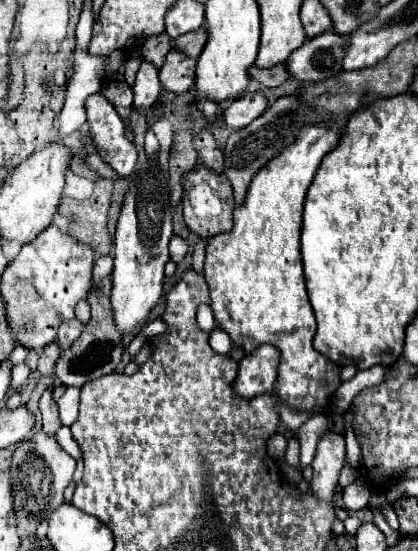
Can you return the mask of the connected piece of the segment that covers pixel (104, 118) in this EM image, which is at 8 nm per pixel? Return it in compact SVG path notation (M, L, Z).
M98 92L88 96L86 100L88 112L88 126L94 136L96 148L100 150L102 158L120 174L132 176L136 172L136 148L124 136L124 124L116 114L114 106Z

